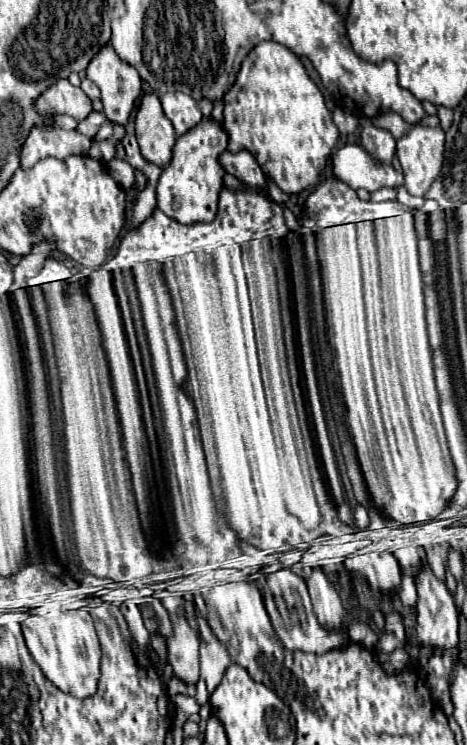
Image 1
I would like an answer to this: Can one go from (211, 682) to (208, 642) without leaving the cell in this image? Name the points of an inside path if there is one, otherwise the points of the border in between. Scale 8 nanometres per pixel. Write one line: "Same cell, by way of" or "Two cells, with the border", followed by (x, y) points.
Same cell, by way of (215, 662)

